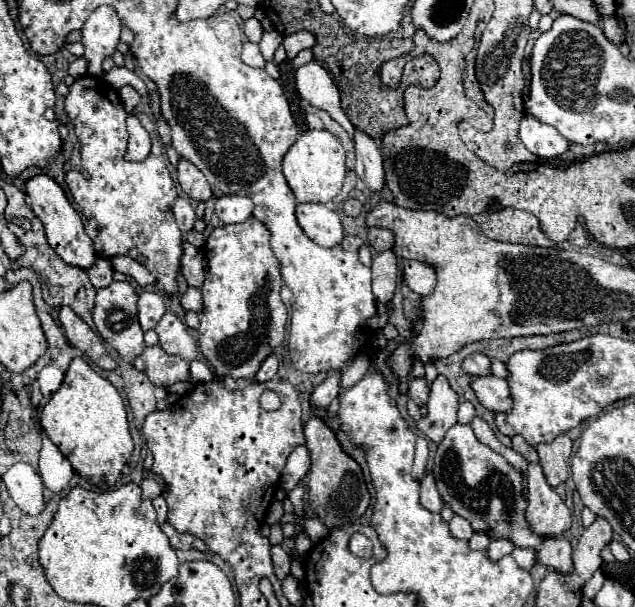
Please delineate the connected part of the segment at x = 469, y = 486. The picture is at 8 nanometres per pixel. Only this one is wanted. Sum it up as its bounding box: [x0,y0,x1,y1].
[432,423,572,575]

